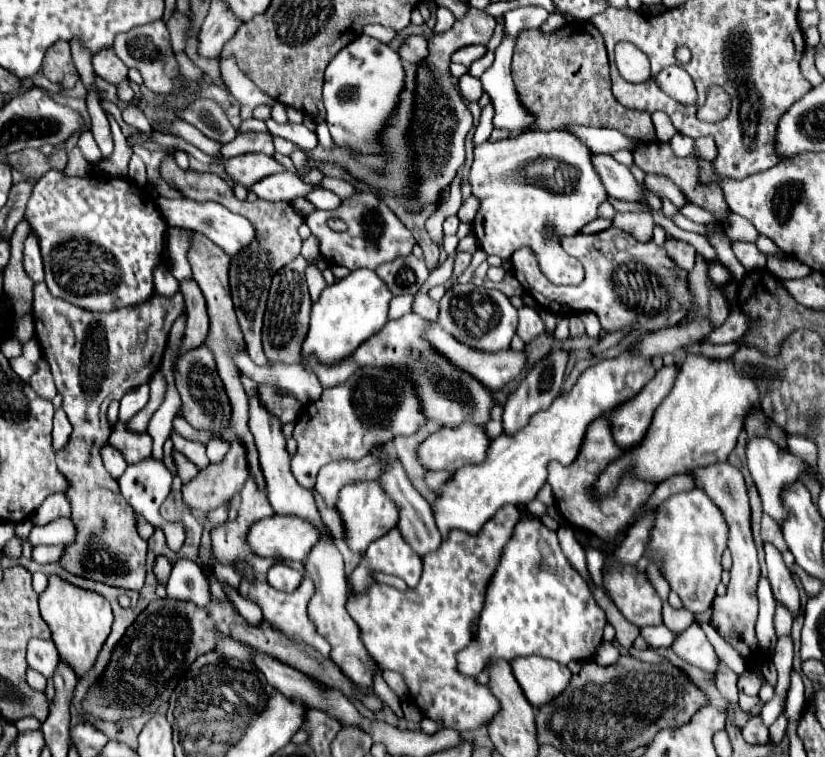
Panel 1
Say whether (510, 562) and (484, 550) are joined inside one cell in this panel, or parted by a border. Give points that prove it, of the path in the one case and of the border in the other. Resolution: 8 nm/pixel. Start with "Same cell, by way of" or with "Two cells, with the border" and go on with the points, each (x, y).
Two cells, with the border (480, 616), (485, 602), (487, 587), (499, 564), (501, 551), (512, 537), (513, 529), (524, 512)

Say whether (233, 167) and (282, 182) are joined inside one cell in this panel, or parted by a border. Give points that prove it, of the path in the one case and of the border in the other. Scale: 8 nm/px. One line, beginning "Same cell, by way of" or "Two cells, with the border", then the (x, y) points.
Two cells, with the border (249, 189), (255, 183), (257, 183), (257, 181), (261, 181), (261, 179), (264, 179), (265, 177), (277, 173), (284, 173), (286, 170)

